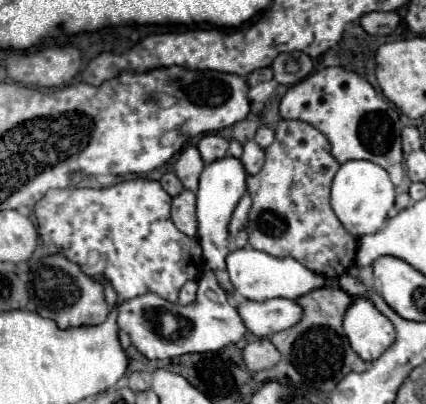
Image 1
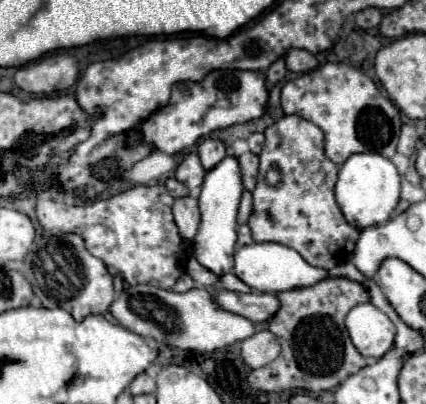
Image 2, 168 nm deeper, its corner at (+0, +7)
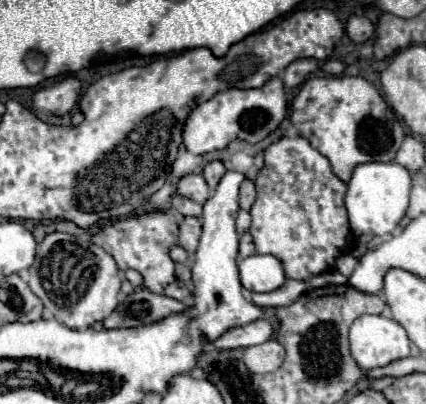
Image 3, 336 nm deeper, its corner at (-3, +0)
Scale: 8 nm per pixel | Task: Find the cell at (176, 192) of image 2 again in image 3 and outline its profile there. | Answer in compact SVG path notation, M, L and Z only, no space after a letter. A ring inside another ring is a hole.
M176 195L174 199L172 199L172 207L174 209L178 209L182 215L192 215L192 217L200 217L202 215L202 205L200 203L196 203L196 201L192 201L192 199L184 199L184 197L180 197L180 195Z

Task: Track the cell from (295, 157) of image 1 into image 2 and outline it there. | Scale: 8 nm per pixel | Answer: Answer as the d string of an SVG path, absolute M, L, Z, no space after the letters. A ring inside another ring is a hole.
M283 116L273 126L265 130L265 144L261 150L261 164L257 186L253 190L253 214L249 216L249 228L255 242L279 242L289 248L295 248L309 264L331 270L337 264L349 262L359 238L359 228L347 224L343 218L335 196L333 186L337 180L337 166L325 156L325 138L321 128L313 122L299 116Z

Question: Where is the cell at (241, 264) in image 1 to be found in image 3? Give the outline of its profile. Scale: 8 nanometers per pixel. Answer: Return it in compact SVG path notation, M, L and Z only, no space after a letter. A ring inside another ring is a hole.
M252 255L238 263L240 281L244 289L266 293L284 285L284 269L282 263L272 255Z

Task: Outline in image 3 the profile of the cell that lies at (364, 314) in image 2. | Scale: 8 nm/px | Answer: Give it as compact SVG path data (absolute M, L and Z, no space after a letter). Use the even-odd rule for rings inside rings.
M362 315L350 327L350 353L368 371L410 355L404 327L382 315Z

